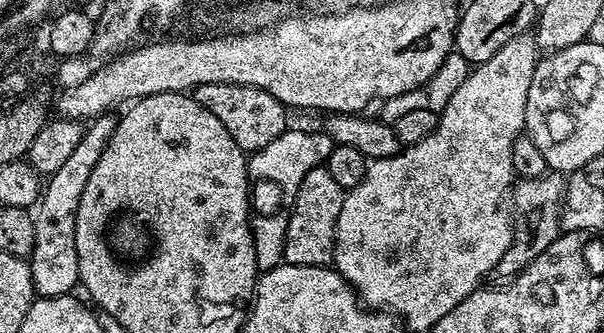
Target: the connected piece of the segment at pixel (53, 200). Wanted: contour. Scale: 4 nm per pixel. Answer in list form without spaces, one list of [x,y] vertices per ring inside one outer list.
[[[114,113],[98,115],[89,120],[84,137],[76,150],[64,161],[61,169],[56,169],[45,180],[41,196],[33,212],[36,241],[29,257],[32,269],[32,281],[35,292],[42,297],[68,295],[79,286],[78,258],[76,257],[76,209],[80,209],[80,197],[84,193],[84,185],[88,185],[88,177],[92,177],[92,169],[96,169],[96,161],[100,161],[100,153],[108,149],[108,141],[116,129],[119,116]]]

